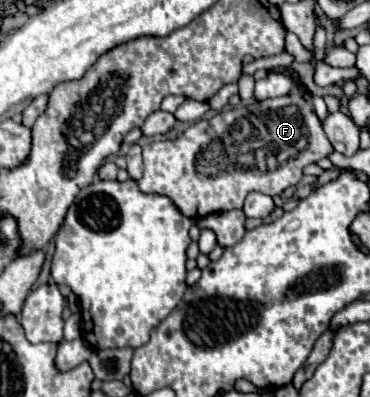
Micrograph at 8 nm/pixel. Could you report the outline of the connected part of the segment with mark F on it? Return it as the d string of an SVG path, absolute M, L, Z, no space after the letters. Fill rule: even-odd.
M289 94L281 98L255 100L249 106L229 108L217 112L209 120L199 120L189 126L175 140L151 142L143 146L143 162L145 172L139 180L139 188L143 192L157 192L169 196L177 208L193 220L205 218L211 212L243 208L243 200L249 192L263 192L269 196L281 194L285 188L295 186L303 178L303 168L325 158L331 152L331 144L319 124L319 118L303 96Z

